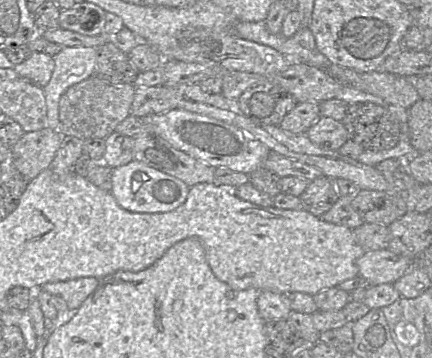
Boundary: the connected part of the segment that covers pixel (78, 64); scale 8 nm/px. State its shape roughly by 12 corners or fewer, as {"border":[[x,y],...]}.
{"border":[[62,47],[43,87],[46,128],[66,90],[95,74],[97,49]]}

